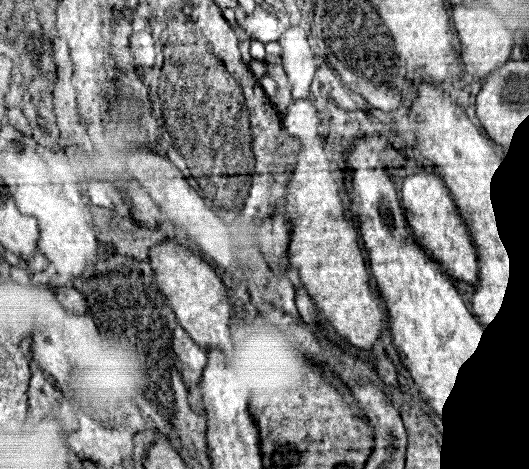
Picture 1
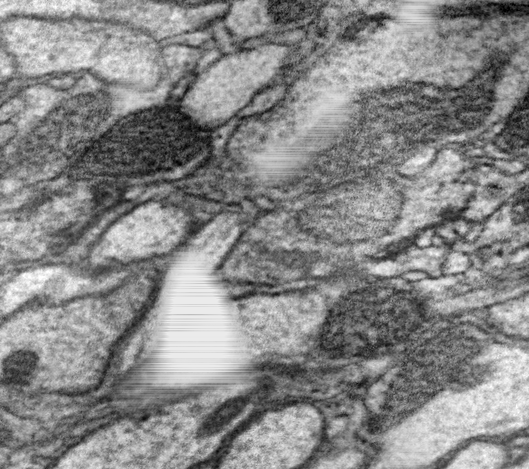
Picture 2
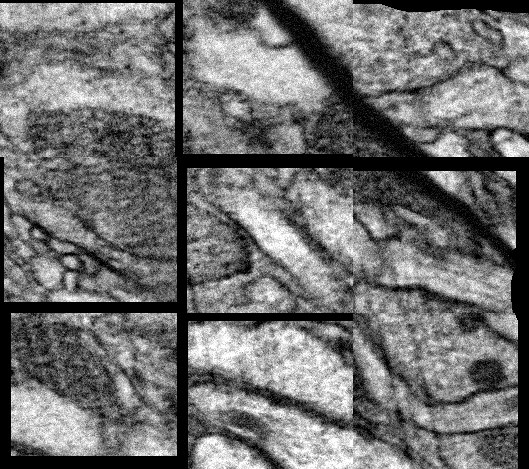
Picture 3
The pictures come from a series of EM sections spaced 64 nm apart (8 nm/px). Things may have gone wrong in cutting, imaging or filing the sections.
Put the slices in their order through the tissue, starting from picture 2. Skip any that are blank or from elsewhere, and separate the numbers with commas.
2, 3, 1

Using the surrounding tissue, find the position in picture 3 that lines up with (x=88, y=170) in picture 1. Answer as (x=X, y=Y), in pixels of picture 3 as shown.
(x=210, y=100)

